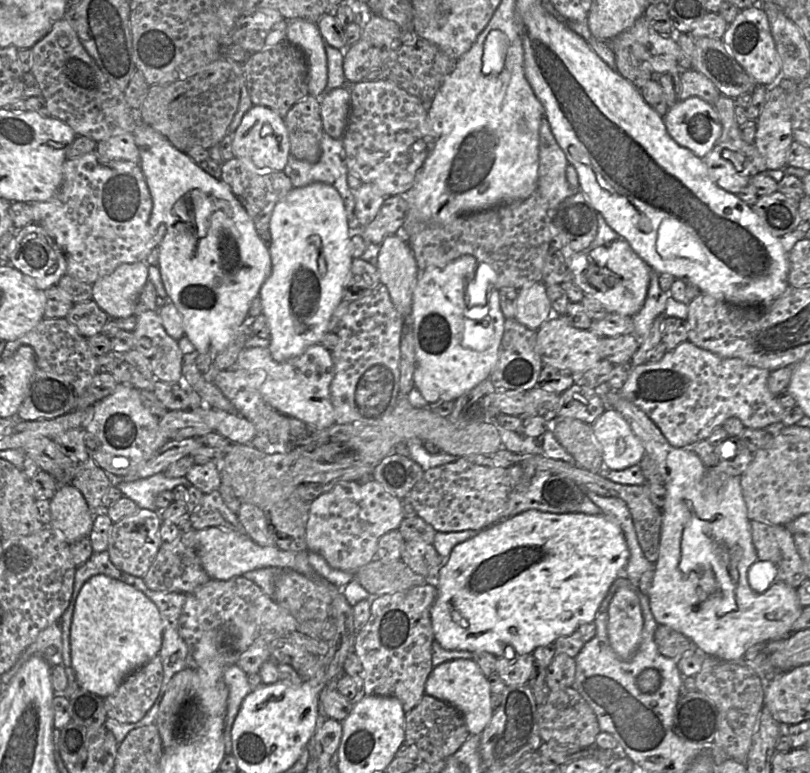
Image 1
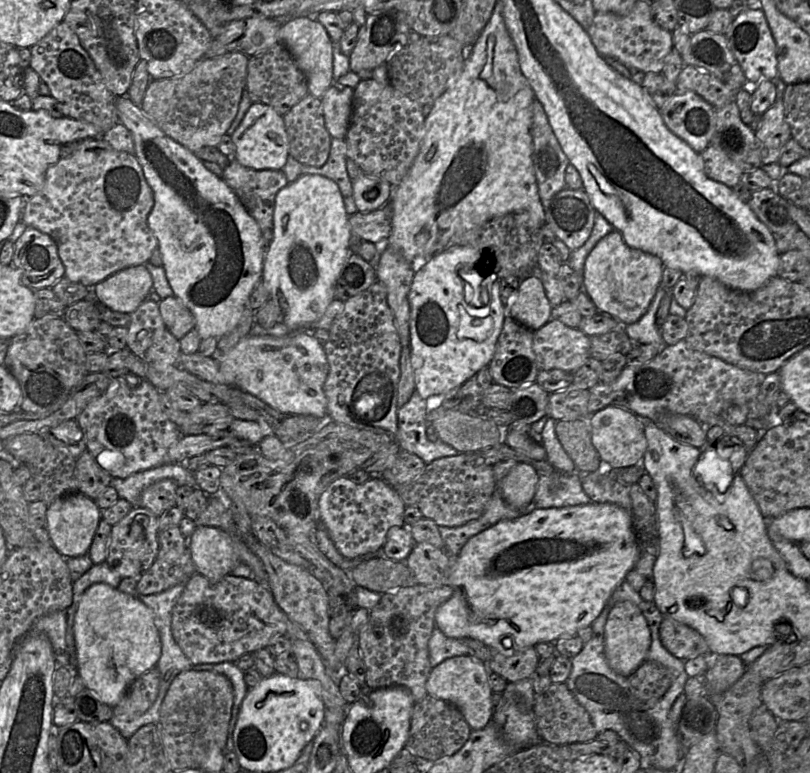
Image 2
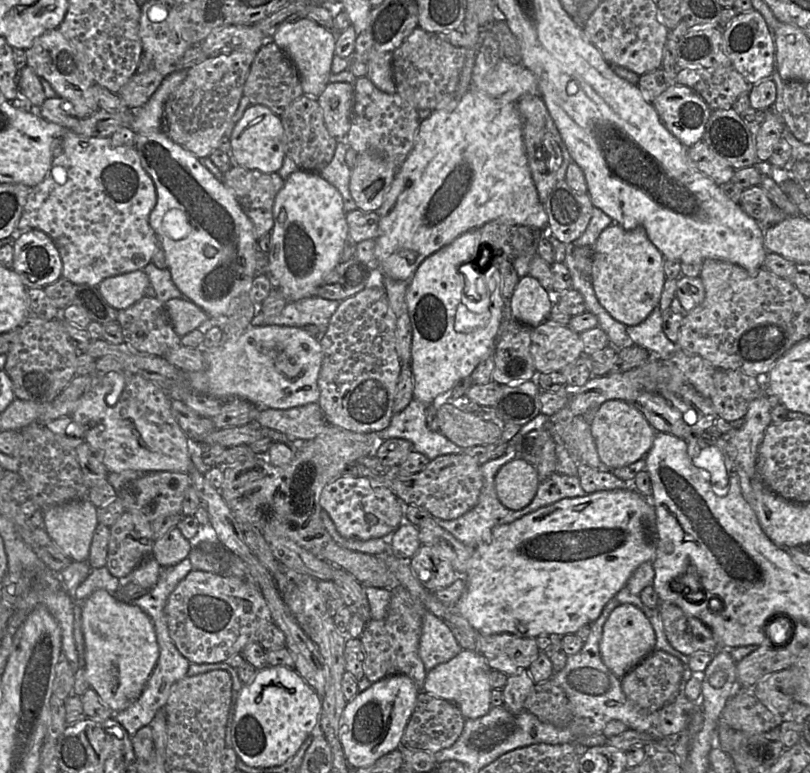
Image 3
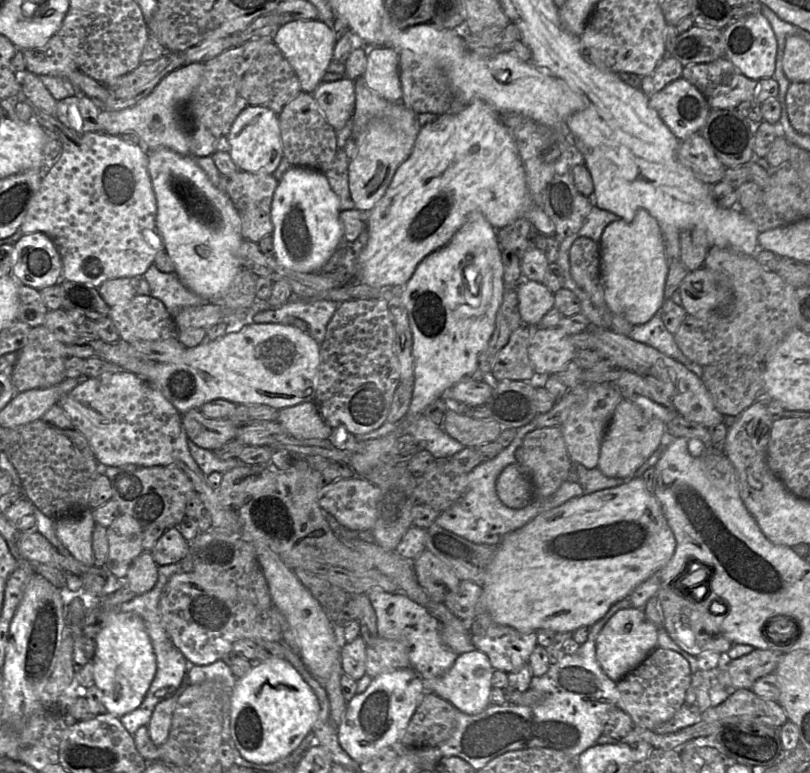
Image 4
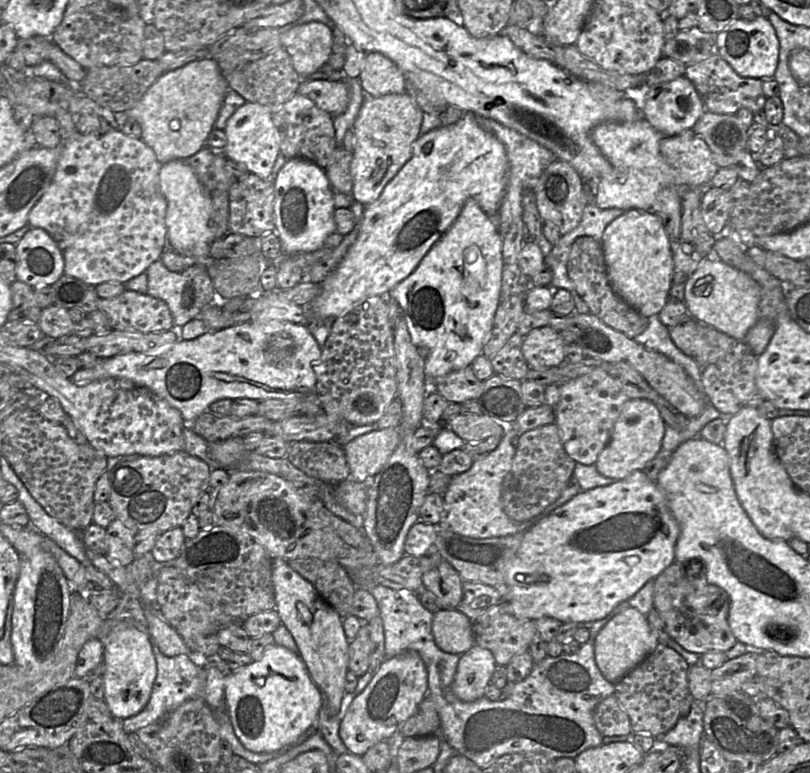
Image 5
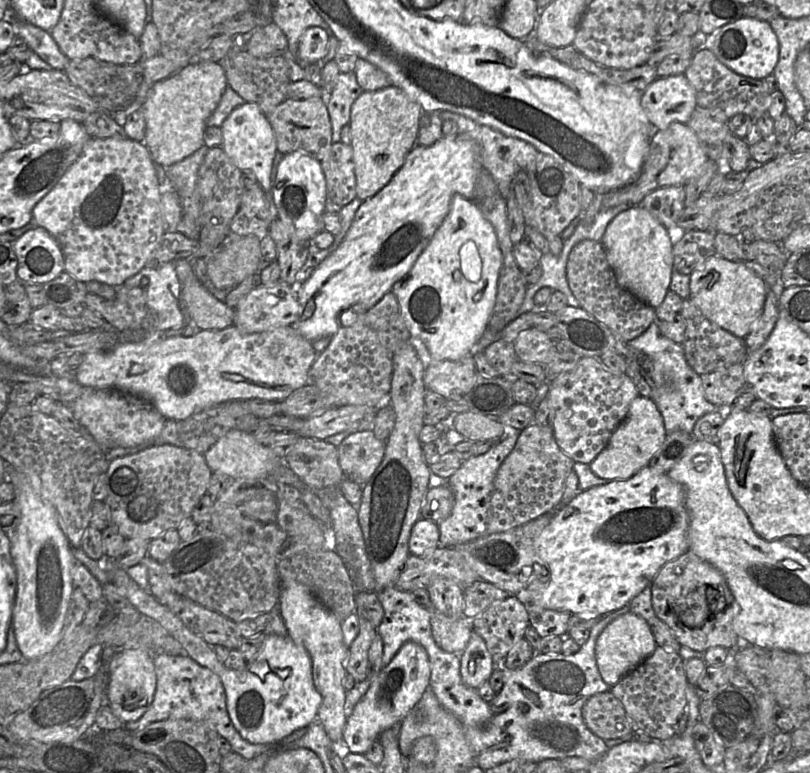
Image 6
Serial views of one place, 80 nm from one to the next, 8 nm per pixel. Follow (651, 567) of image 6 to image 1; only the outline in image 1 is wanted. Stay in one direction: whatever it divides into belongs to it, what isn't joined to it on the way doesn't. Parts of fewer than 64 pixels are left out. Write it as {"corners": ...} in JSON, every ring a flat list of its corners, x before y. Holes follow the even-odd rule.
{"corners":[[528,510,516,516,503,519,479,531,474,537,457,544,449,558,441,566,433,582,436,584,437,597,431,608,431,621,434,639,447,650,488,651,497,657,513,658,517,655,532,653,537,647,554,643,561,636,575,632,582,624,595,620,601,602,610,586,623,573,629,558,629,548,620,526,603,514,587,515,580,512,548,513]]}

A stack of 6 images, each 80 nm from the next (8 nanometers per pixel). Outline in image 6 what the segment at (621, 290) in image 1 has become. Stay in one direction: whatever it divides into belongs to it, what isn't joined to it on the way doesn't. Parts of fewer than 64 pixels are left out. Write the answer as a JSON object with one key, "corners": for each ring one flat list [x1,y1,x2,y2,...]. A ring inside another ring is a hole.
{"corners":[[632,206,608,224,601,243,618,285,656,309,670,287,674,235,649,211,640,206]]}

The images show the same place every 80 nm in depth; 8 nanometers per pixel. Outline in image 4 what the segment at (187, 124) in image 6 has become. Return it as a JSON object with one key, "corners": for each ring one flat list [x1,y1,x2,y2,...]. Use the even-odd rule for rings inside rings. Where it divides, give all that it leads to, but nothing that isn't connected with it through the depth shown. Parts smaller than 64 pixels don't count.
{"corners":[[202,62,183,65,168,73,152,92,136,105,120,111,102,110,99,115,101,132,120,135,126,130,133,130,138,134,140,146,144,150,166,147,181,155,189,155,190,134,182,126,179,112,199,85,203,71,204,63]]}

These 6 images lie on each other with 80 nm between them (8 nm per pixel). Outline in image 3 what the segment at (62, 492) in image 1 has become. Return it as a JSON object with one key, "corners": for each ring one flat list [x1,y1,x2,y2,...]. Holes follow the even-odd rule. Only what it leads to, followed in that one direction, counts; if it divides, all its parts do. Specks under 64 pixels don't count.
{"corners":[[87,498,50,507,44,511,44,528,73,561,88,561,98,525,98,508]]}

